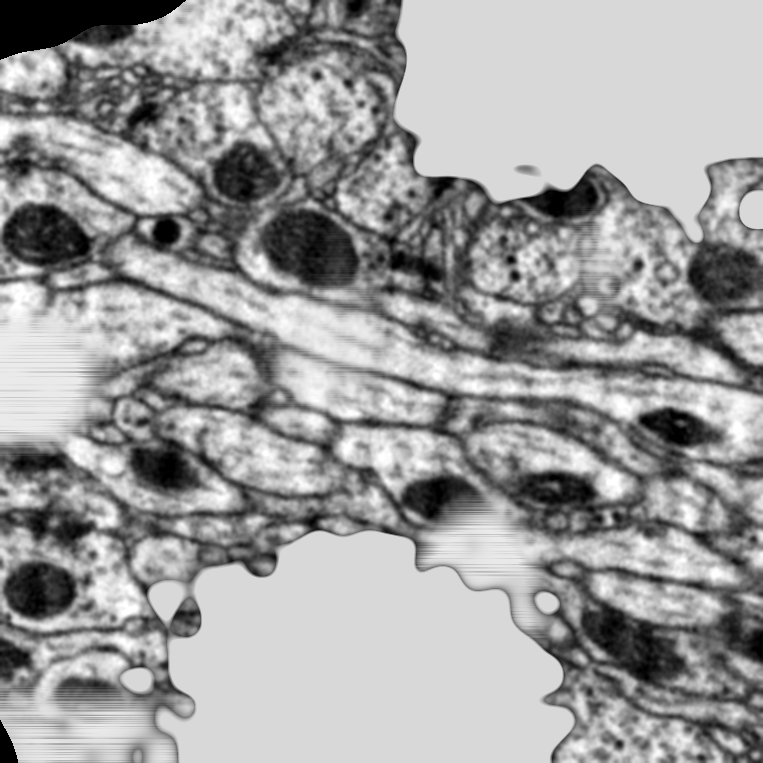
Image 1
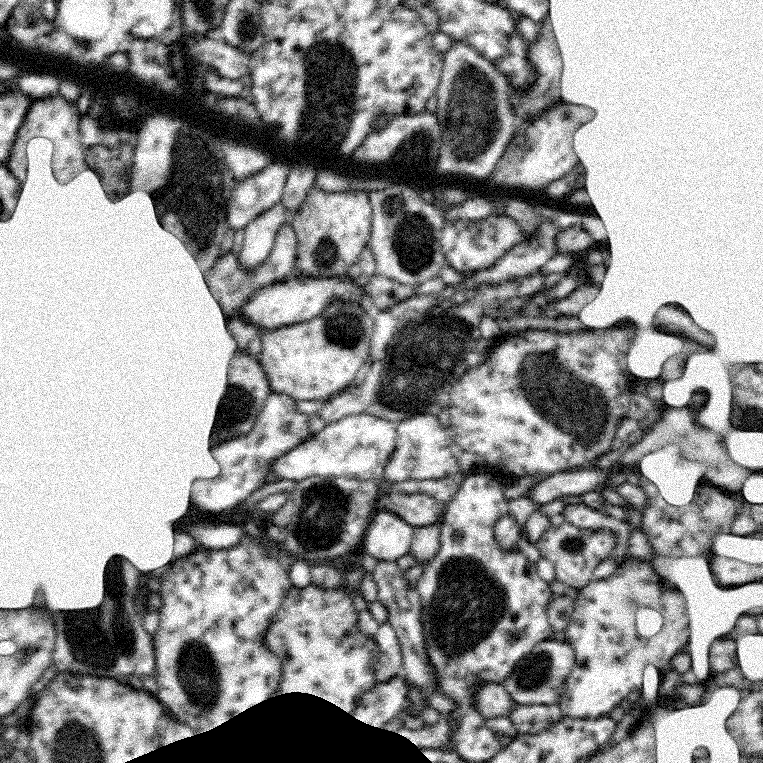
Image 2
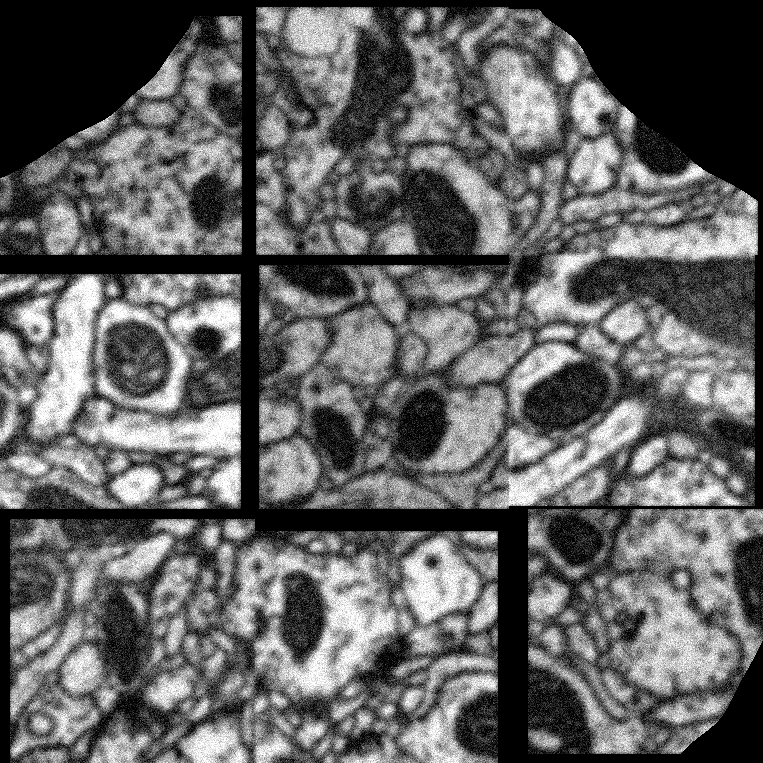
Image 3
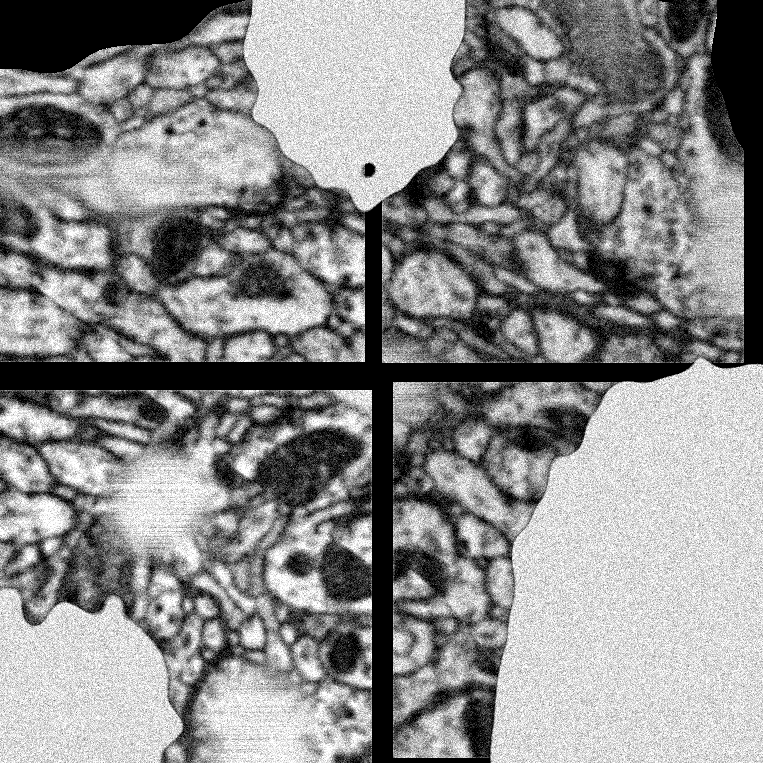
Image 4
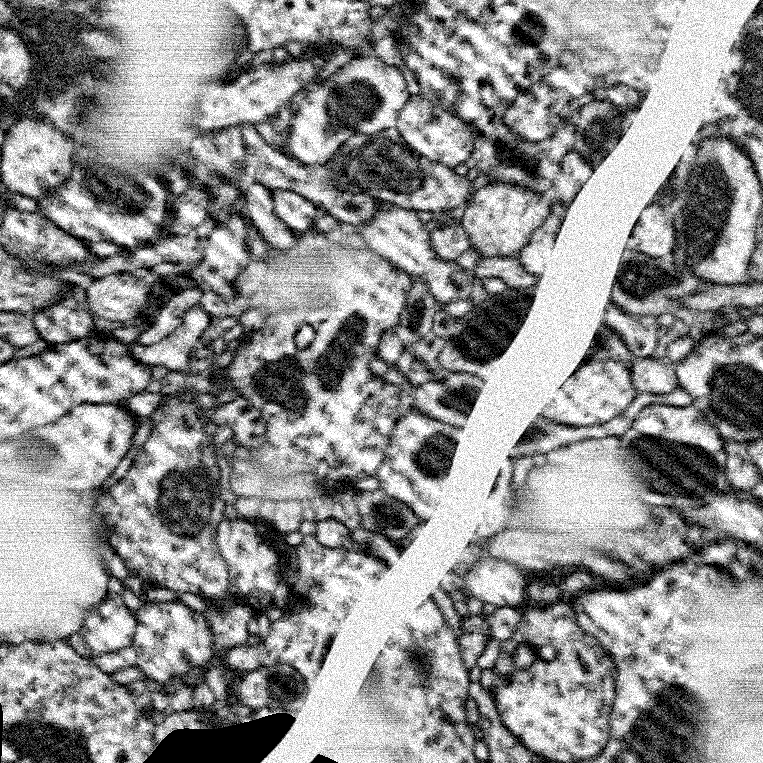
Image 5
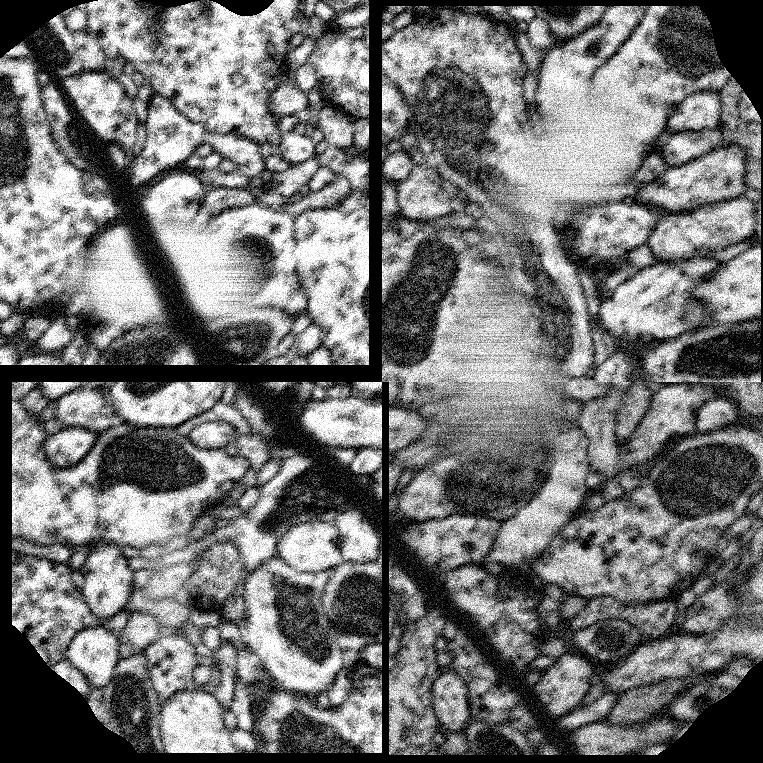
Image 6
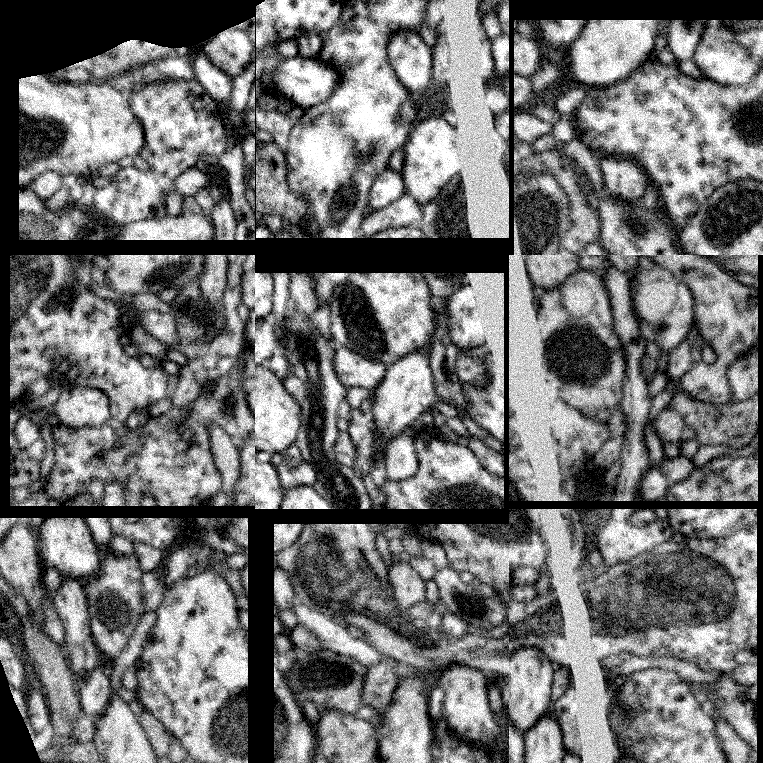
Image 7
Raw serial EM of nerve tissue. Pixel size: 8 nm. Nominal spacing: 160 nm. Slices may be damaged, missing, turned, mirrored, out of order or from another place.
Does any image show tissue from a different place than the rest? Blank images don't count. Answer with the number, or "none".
1

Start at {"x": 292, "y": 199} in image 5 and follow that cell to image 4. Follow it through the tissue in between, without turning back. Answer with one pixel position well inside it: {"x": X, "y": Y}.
{"x": 247, "y": 350}

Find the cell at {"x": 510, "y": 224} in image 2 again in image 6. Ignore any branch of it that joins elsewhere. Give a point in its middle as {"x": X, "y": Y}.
{"x": 398, "y": 298}

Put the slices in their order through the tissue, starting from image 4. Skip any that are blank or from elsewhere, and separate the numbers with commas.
4, 7, 6, 5, 3, 2

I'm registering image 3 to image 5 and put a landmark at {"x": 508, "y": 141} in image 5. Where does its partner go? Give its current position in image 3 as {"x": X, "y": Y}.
{"x": 295, "y": 273}

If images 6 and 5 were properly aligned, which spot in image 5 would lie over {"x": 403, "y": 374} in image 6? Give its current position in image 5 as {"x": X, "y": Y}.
{"x": 369, "y": 304}

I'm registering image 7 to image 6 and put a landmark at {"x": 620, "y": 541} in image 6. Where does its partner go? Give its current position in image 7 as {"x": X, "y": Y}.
{"x": 201, "y": 649}

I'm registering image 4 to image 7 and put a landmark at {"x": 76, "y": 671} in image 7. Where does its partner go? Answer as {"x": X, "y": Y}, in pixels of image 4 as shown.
{"x": 236, "y": 41}

